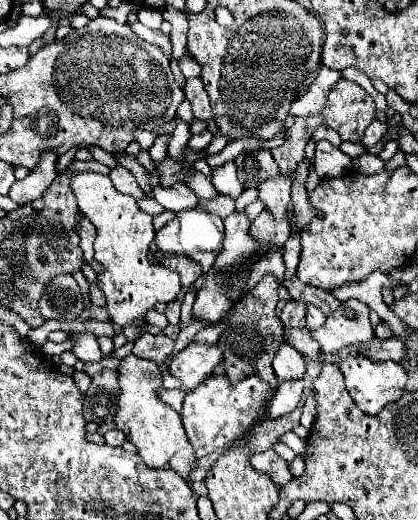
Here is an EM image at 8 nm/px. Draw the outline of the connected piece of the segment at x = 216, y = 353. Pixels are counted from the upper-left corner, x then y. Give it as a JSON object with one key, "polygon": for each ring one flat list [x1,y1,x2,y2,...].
{"polygon":[[193,342,171,358,169,372,177,376,185,388,193,388,197,386,197,382,205,380,221,360,223,360,223,352,219,344]]}

